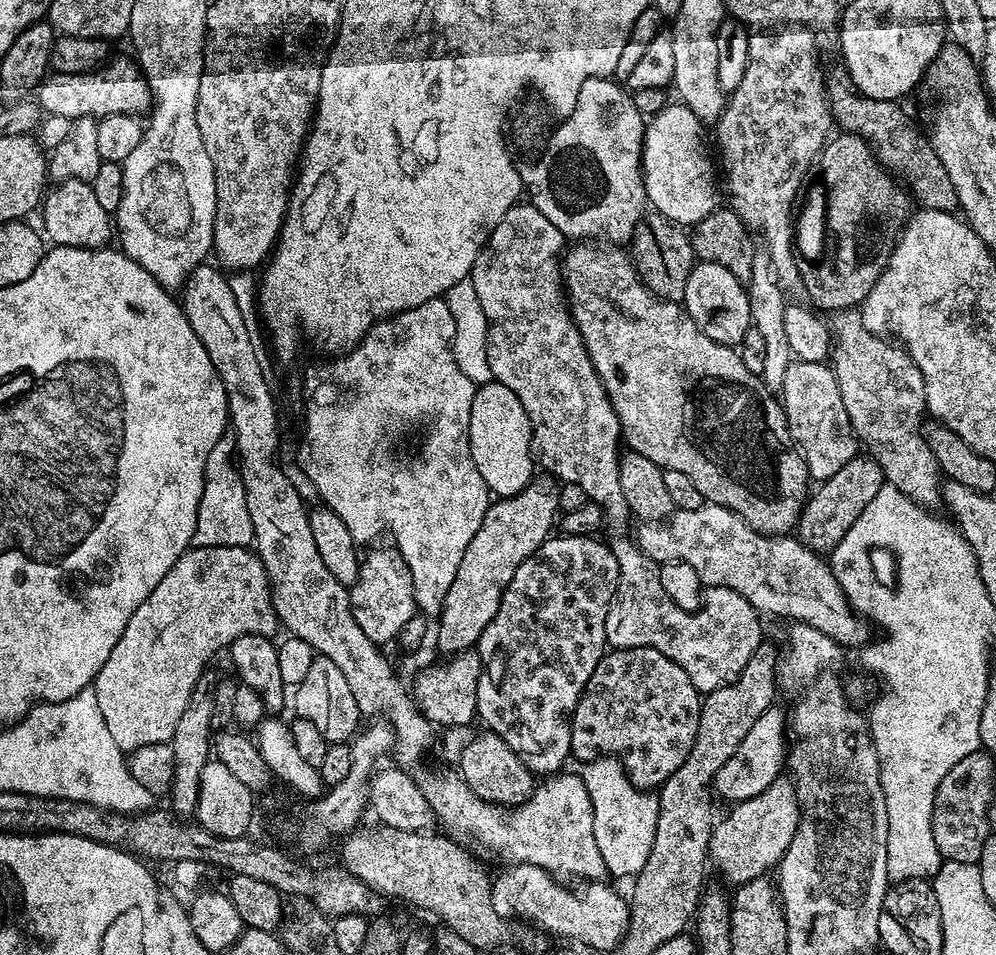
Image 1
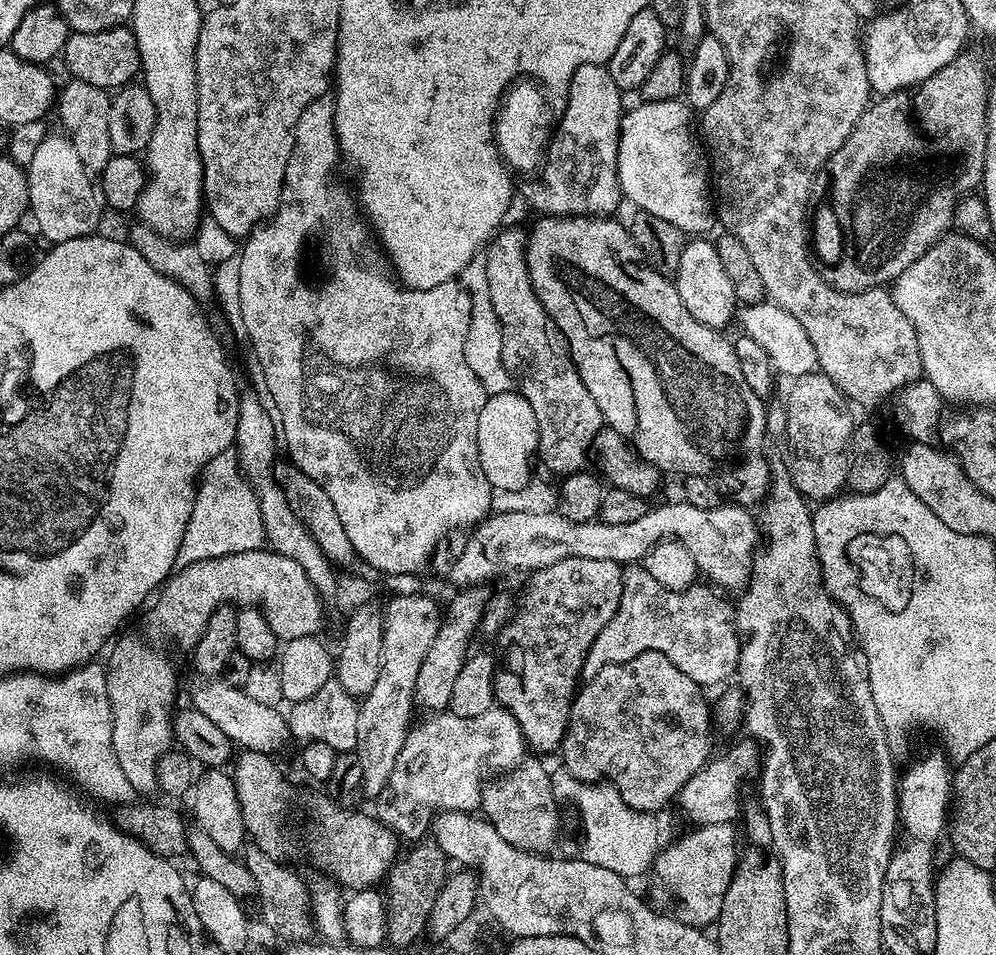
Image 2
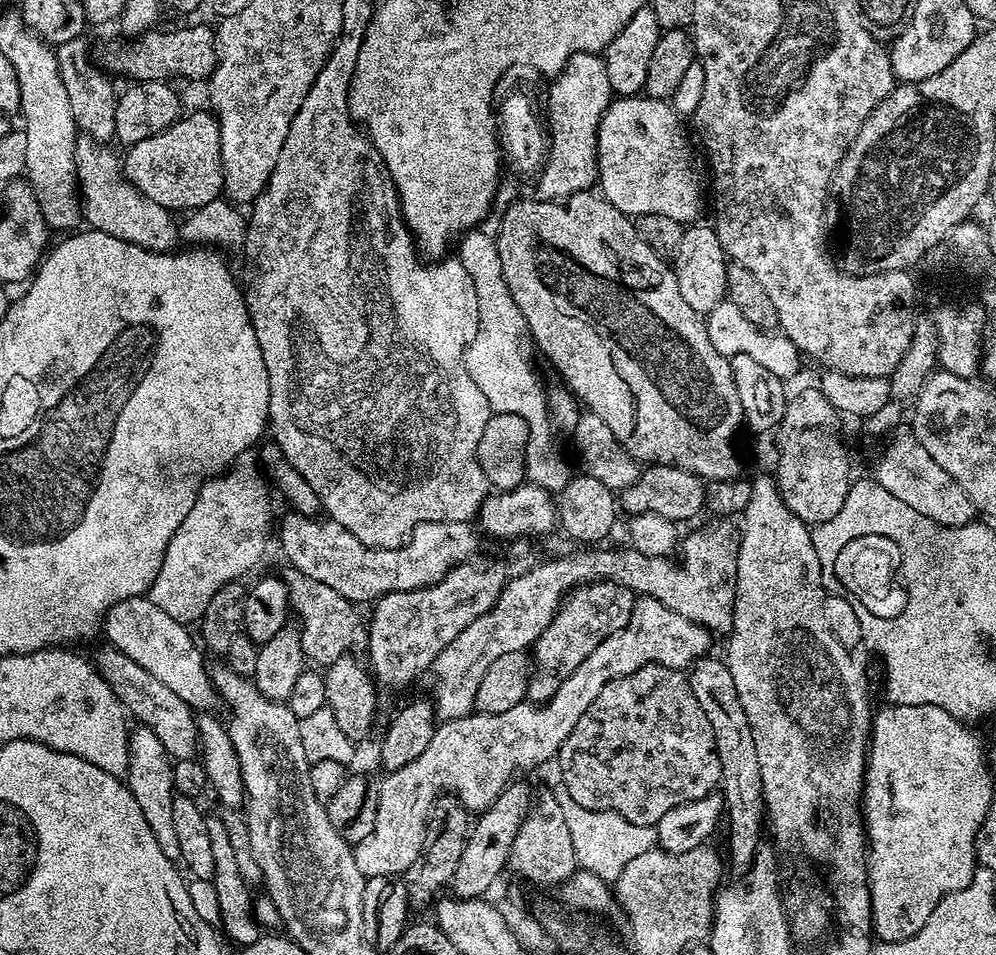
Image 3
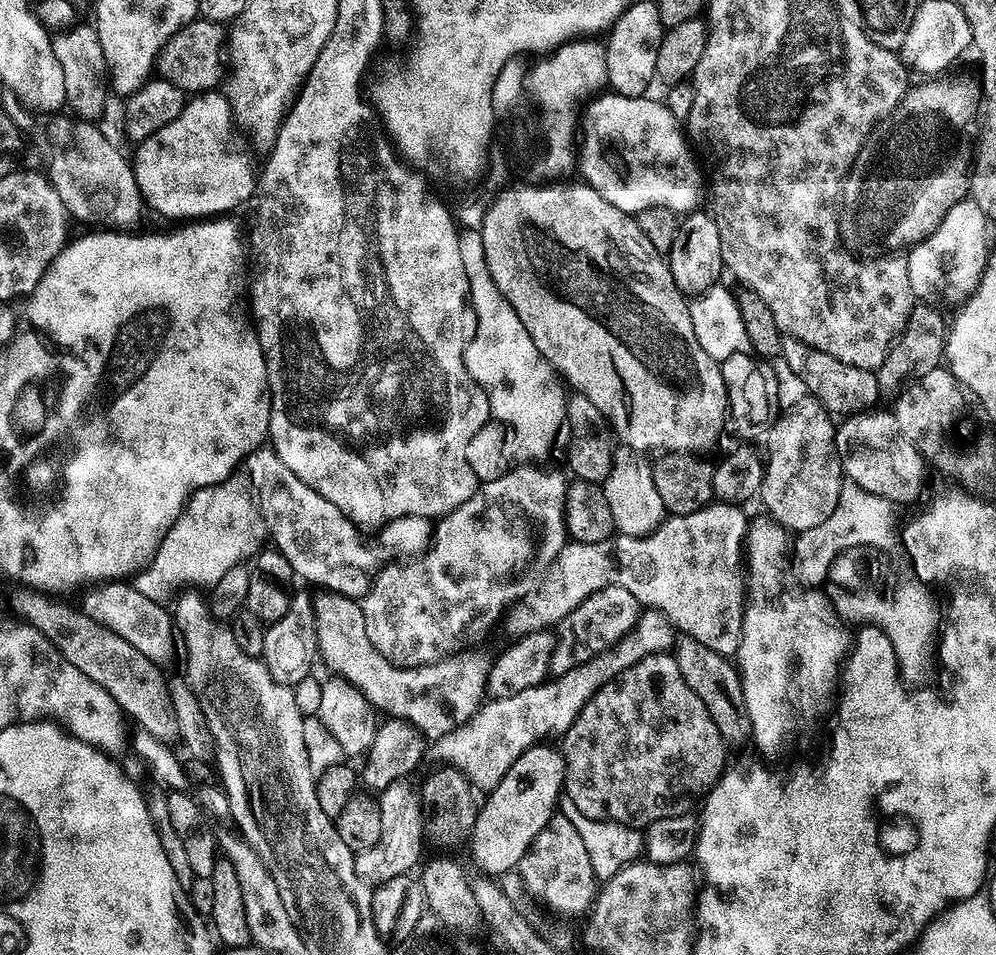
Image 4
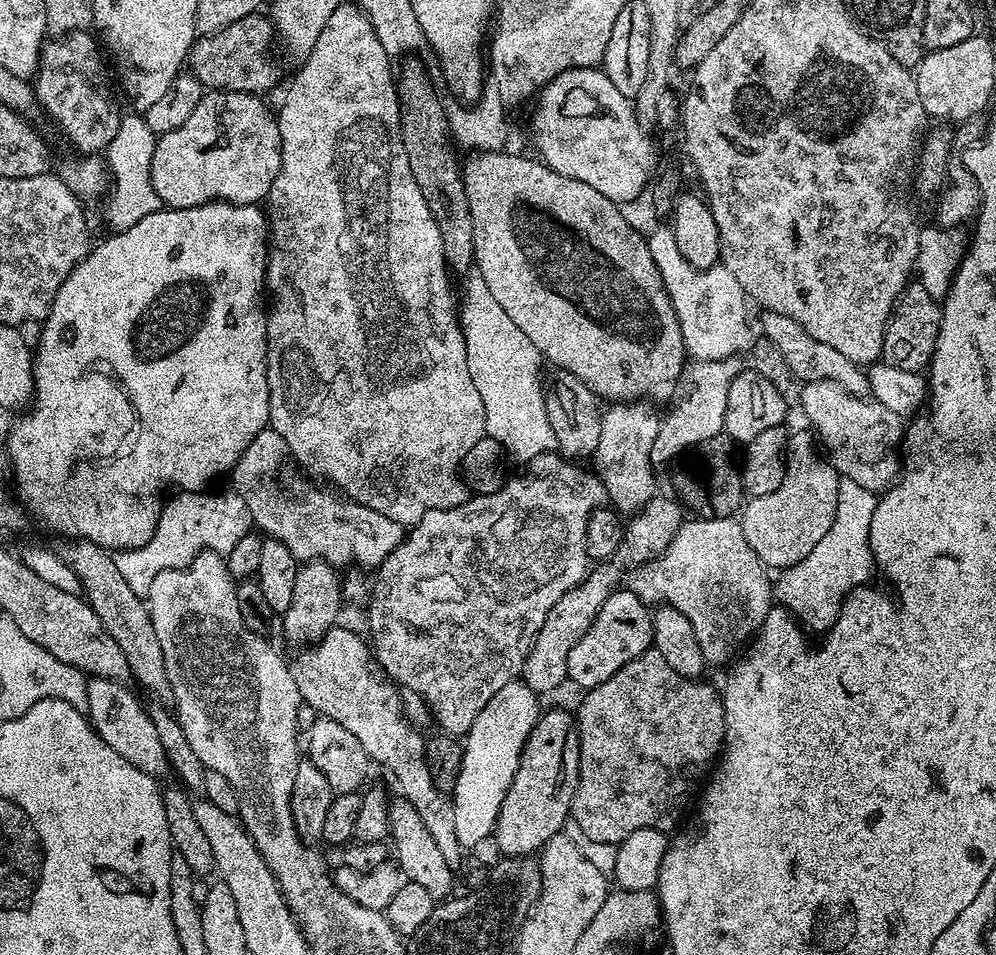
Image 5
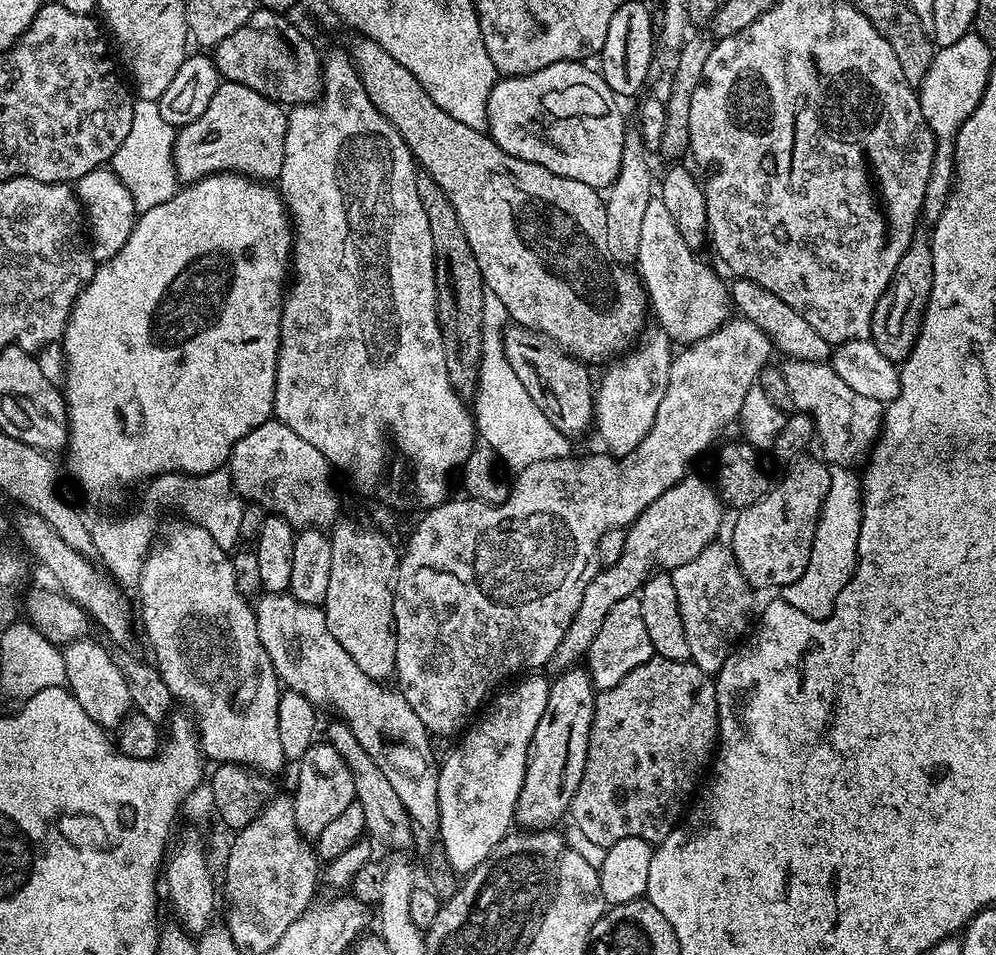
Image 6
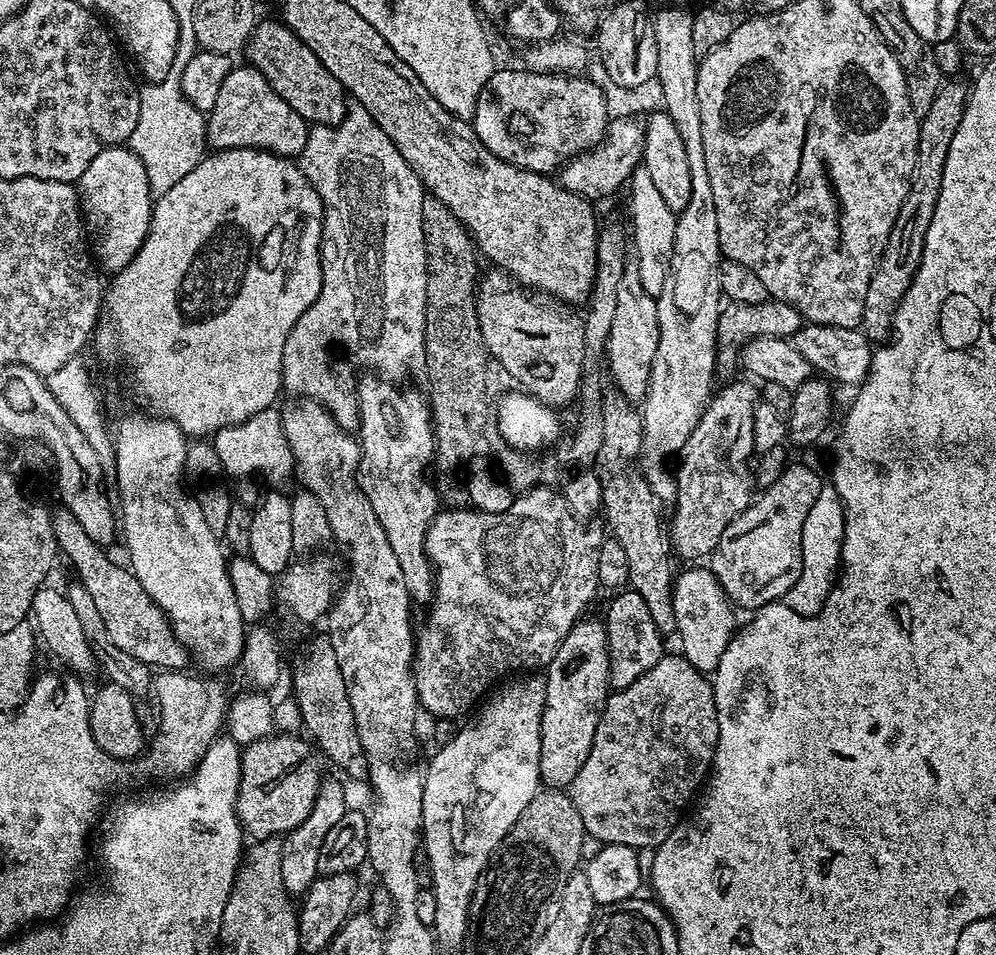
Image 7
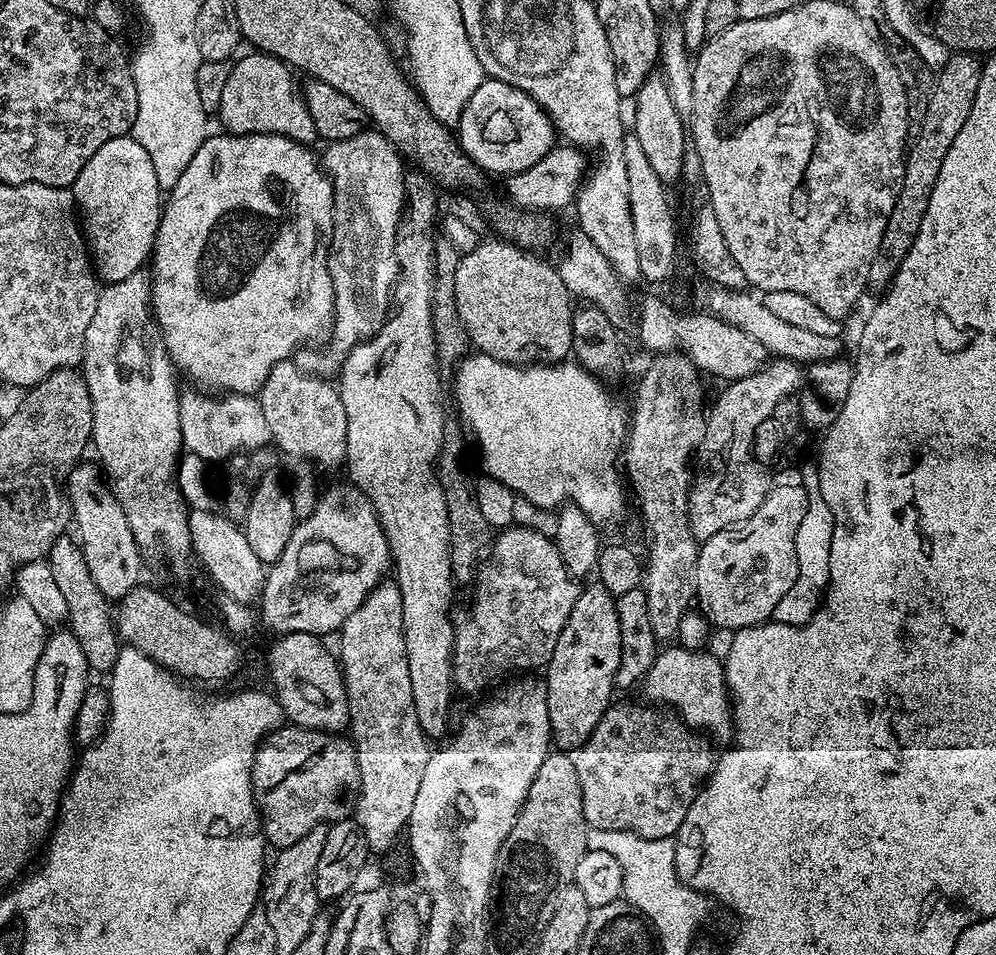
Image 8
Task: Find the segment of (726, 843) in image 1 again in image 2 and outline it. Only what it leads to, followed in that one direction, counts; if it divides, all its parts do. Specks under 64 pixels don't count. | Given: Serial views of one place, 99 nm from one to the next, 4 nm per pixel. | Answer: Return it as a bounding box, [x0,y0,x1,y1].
[654,823,738,926]

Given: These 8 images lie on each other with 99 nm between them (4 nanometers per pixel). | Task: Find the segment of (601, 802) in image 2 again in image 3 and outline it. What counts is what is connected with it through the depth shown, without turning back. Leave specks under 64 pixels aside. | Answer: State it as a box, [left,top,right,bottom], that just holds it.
[555,786,657,882]

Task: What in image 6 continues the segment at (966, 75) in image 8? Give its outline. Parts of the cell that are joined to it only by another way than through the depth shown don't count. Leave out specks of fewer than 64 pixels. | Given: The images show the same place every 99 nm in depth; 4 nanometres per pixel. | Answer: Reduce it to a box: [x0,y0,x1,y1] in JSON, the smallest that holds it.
[870,234,933,362]

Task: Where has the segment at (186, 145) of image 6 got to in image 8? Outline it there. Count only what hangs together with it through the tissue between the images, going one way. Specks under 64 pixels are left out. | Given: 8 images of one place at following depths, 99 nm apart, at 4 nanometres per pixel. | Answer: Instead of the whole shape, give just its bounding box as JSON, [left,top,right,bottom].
[218,50,318,145]

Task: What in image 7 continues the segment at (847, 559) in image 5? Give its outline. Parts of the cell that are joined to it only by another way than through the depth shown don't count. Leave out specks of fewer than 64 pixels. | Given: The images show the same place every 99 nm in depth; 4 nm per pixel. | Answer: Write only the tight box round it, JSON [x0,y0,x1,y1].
[783,482,844,616]

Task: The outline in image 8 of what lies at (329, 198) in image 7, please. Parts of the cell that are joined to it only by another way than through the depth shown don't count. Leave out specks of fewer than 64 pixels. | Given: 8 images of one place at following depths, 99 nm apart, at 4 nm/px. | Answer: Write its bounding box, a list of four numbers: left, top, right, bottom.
[294,130,406,378]

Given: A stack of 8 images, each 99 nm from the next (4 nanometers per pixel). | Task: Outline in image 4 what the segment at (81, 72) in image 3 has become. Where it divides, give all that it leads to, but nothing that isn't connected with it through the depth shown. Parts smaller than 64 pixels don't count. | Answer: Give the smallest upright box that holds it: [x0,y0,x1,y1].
[52,23,110,122]

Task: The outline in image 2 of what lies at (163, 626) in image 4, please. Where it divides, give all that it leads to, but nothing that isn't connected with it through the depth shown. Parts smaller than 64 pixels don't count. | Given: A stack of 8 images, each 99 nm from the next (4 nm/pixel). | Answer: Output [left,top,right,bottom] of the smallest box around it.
[192,680,291,754]

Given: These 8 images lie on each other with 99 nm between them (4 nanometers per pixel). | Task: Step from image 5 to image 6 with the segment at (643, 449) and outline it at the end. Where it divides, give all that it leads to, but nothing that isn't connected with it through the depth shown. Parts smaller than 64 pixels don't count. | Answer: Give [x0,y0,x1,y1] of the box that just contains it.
[594,331,674,458]

